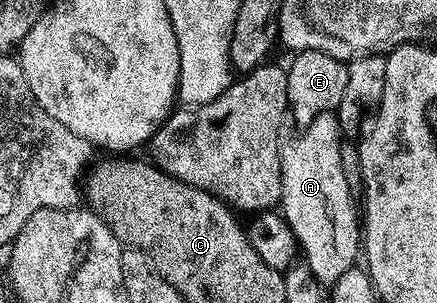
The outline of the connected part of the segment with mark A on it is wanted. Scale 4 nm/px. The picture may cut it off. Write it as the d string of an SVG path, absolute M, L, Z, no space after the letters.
M333 112L317 113L305 122L306 130L281 142L282 146L282 199L280 212L292 227L298 248L306 257L304 264L323 287L334 284L344 271L348 271L360 257L360 213L356 208L355 194L344 179L344 167L340 167L340 143L344 139L338 128L338 118Z

